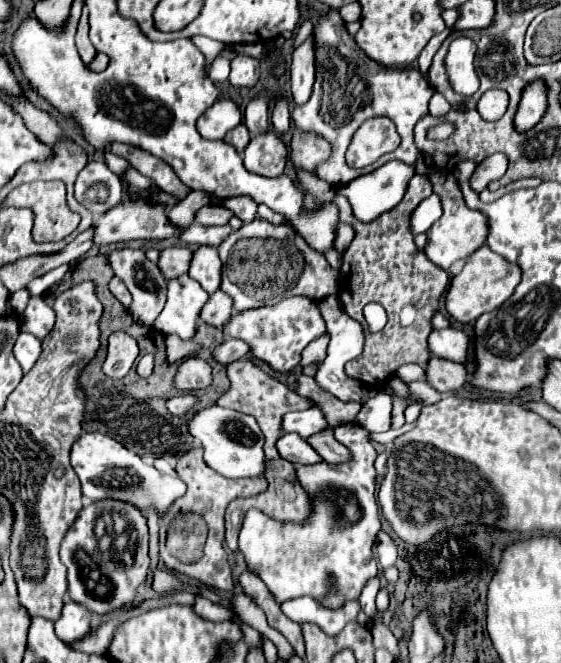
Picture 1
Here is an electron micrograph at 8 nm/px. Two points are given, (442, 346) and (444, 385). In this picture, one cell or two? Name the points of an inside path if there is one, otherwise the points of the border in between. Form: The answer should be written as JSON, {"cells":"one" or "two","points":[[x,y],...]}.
{"cells":"two","points":[[430,355],[436,356],[437,358],[452,360],[453,362],[464,363]]}

